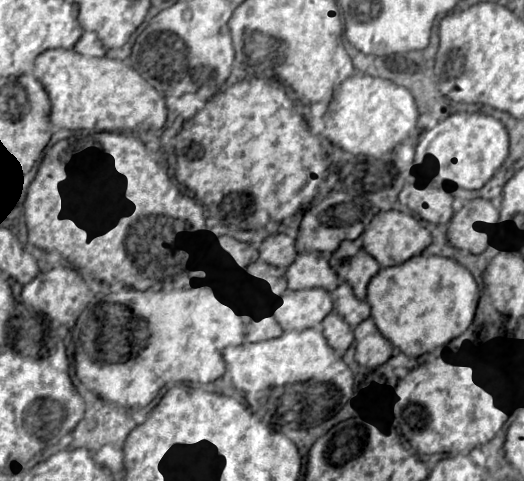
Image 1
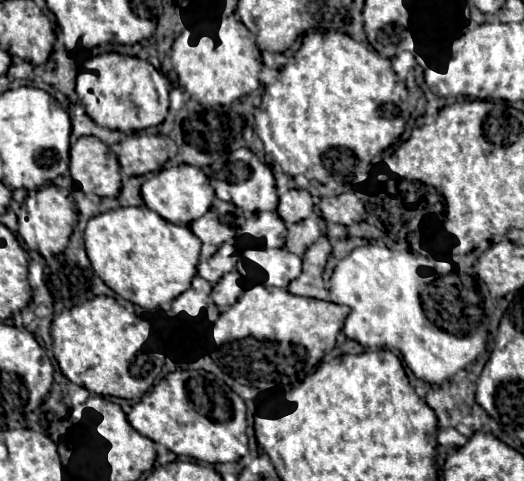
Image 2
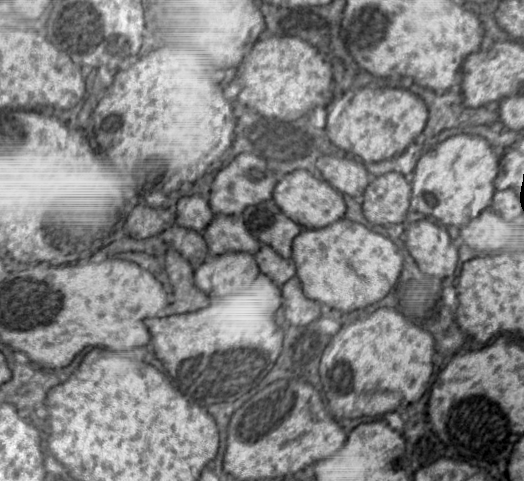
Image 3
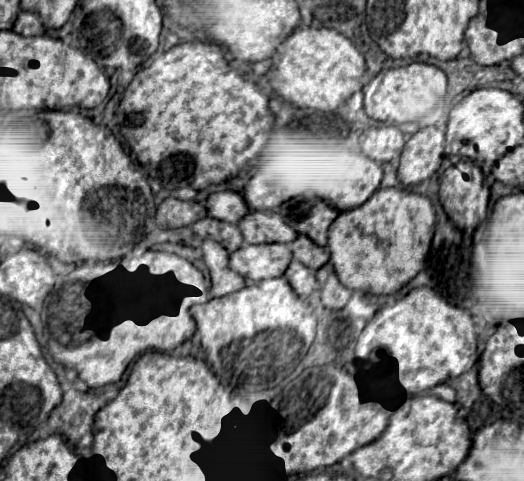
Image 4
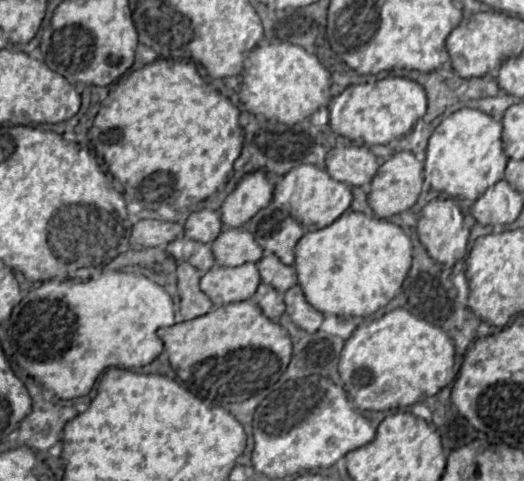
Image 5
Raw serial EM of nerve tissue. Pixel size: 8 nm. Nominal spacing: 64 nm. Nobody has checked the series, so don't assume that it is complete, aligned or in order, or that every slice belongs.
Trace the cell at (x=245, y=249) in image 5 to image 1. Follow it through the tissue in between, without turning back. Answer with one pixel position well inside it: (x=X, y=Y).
(x=311, y=269)

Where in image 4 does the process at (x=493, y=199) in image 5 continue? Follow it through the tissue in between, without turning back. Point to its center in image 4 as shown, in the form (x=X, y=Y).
(x=520, y=167)

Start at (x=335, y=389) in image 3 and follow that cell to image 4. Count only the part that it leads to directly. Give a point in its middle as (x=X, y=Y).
(x=422, y=343)

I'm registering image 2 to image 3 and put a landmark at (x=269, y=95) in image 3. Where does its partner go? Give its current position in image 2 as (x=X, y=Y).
(x=227, y=80)

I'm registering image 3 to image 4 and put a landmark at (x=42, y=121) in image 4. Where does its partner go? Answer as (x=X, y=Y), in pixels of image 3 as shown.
(x=13, y=121)

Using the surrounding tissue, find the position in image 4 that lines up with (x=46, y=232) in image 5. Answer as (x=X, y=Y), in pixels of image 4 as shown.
(x=79, y=215)

